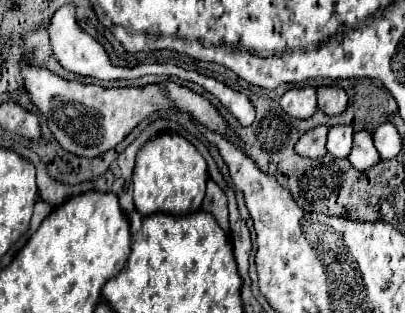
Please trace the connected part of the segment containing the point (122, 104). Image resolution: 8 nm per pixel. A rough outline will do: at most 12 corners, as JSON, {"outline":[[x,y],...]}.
{"outline":[[19,62],[59,146],[95,158],[145,116],[159,86],[101,88]]}

